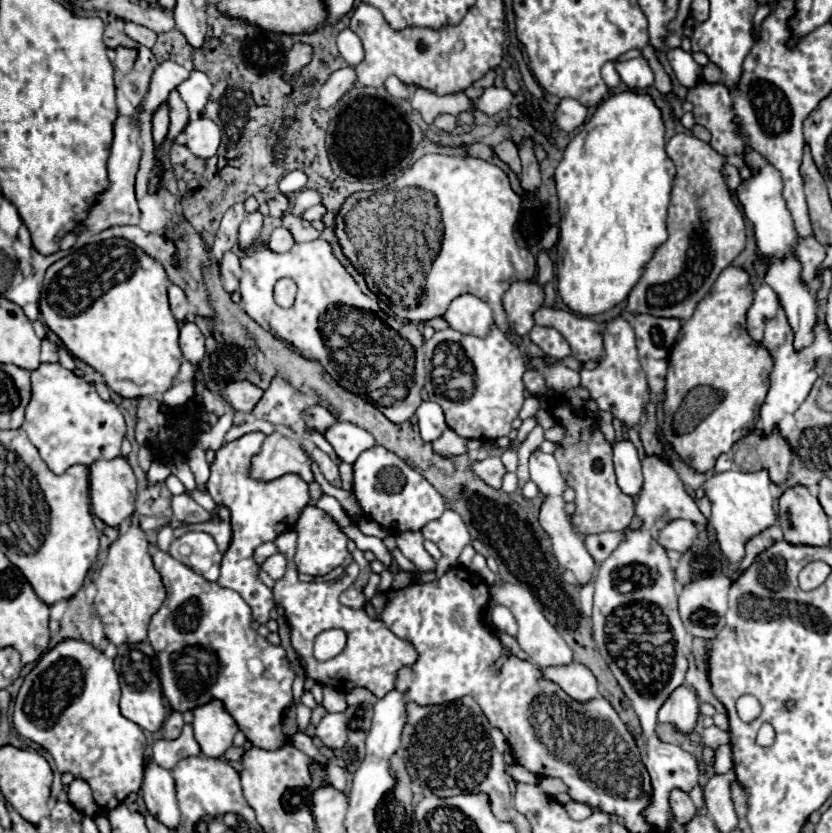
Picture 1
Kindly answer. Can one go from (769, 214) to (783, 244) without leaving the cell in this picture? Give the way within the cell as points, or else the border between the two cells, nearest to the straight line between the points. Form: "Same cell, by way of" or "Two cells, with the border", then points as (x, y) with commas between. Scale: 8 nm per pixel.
Same cell, by way of (775, 230)

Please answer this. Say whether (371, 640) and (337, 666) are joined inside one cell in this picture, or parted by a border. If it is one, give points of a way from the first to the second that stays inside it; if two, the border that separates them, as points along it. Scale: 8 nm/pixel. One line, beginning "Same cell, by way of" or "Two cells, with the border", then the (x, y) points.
Same cell, by way of (356, 645), (352, 654)

